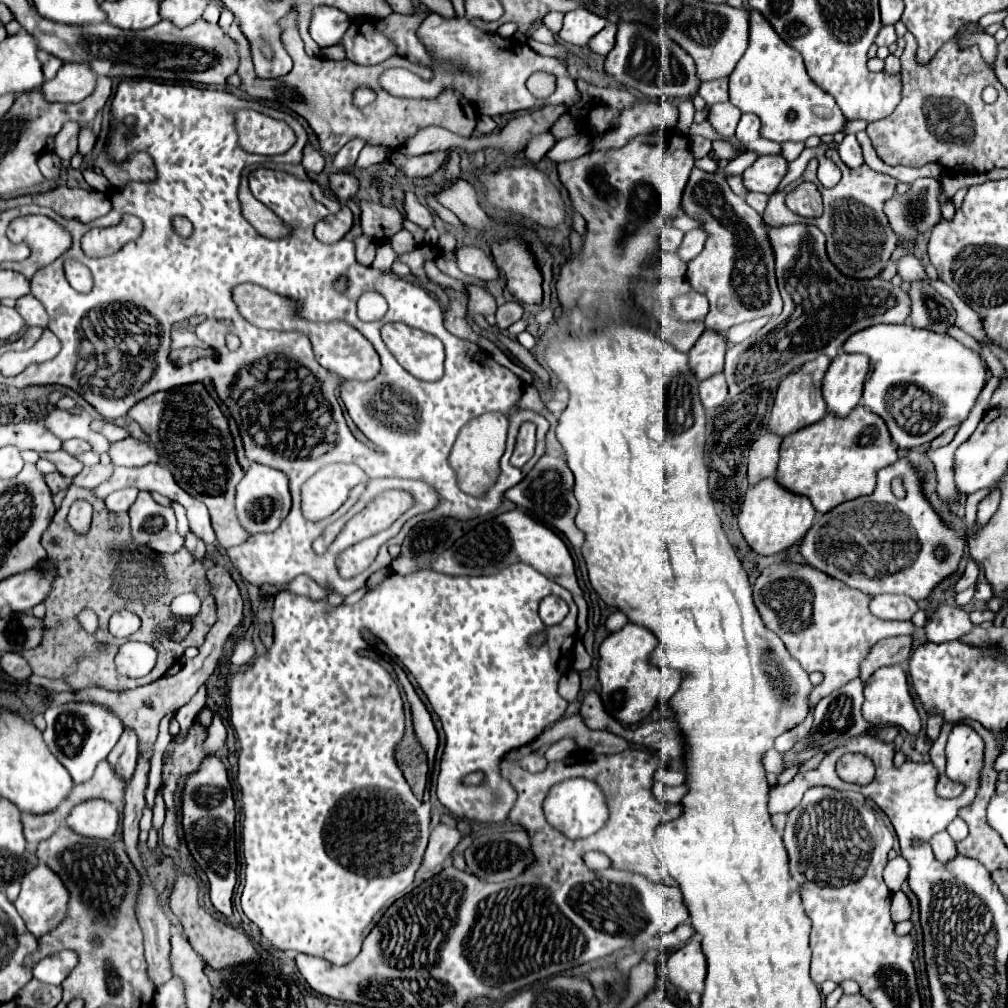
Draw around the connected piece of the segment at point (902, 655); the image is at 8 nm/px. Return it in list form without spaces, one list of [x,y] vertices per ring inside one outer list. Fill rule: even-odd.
[[[890,637],[878,641],[860,663],[860,679],[866,681],[876,669],[886,665],[900,665],[912,653],[912,637]]]

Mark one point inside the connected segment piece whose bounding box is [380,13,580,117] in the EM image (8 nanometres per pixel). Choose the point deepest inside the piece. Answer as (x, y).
(491, 71)

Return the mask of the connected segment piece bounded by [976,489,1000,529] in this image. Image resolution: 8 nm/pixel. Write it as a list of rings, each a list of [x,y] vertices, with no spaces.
[[[990,489],[990,493],[980,501],[980,505],[978,505],[978,519],[976,519],[976,523],[978,523],[978,529],[984,525],[984,523],[988,523],[988,519],[996,513],[996,509],[998,509],[998,503],[1000,503],[1000,489]]]

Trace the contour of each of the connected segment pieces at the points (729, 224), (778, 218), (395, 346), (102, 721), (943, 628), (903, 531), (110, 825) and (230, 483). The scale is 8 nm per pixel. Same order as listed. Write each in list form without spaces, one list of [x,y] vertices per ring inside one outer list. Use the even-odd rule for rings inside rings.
[[[696,167],[684,189],[682,205],[682,211],[700,221],[702,229],[710,233],[708,245],[688,263],[688,281],[694,291],[706,295],[710,301],[710,313],[704,319],[706,327],[724,331],[758,317],[778,317],[782,313],[782,297],[776,287],[774,257],[762,217],[730,189],[720,171],[706,173]]]
[[[826,151],[824,153],[828,159],[832,159],[840,171],[842,171],[842,179],[836,187],[826,189],[822,187],[822,183],[816,177],[816,167],[818,167],[818,159],[810,159],[806,171],[802,173],[800,179],[796,179],[794,183],[790,183],[784,191],[770,195],[768,207],[764,211],[764,221],[768,225],[788,225],[790,221],[800,221],[802,217],[794,215],[784,199],[786,195],[796,189],[800,183],[804,181],[812,181],[818,191],[822,193],[822,201],[824,201],[824,213],[816,219],[810,219],[820,231],[824,231],[826,235],[826,247],[828,247],[828,257],[832,257],[832,263],[836,263],[836,267],[848,275],[848,277],[856,277],[856,279],[868,279],[868,277],[876,277],[882,273],[882,269],[888,265],[892,251],[900,245],[898,235],[892,231],[888,217],[884,213],[884,203],[888,199],[894,197],[896,193],[896,179],[878,171],[872,171],[868,165],[860,165],[858,169],[850,169],[846,167],[840,157],[838,151]]]
[[[386,323],[382,327],[382,341],[414,377],[438,381],[444,375],[444,347],[438,337],[410,329],[404,323]]]
[[[66,703],[60,707],[50,707],[44,711],[44,717],[48,723],[44,731],[44,741],[60,759],[60,763],[68,767],[74,785],[84,783],[92,777],[96,765],[108,757],[124,731],[120,721],[116,721],[116,717],[108,713],[108,709],[88,703]]]
[[[940,605],[938,609],[930,611],[928,621],[924,625],[924,633],[932,643],[944,643],[952,639],[960,639],[964,633],[970,633],[972,621],[962,607]]]
[[[898,459],[878,471],[878,485],[872,495],[852,499],[818,515],[800,545],[800,553],[808,565],[864,591],[870,597],[902,593],[914,601],[924,601],[940,581],[956,573],[958,563],[964,557],[966,539],[968,529],[948,527],[934,511],[924,493],[924,477],[916,465],[910,459]],[[894,477],[904,479],[904,499],[896,499],[890,491],[890,481]],[[938,545],[948,547],[948,561],[936,559],[934,549]]]
[[[92,799],[72,809],[72,813],[66,817],[66,825],[82,837],[110,839],[118,829],[118,819],[120,813],[112,803]]]
[[[196,383],[164,393],[154,393],[154,397],[136,403],[128,411],[128,417],[136,421],[148,435],[150,443],[156,447],[160,465],[164,465],[174,475],[176,483],[210,509],[212,529],[216,533],[218,545],[224,549],[242,545],[248,539],[248,533],[244,533],[236,521],[234,489],[244,477],[244,471],[236,461],[228,423],[204,385]]]

